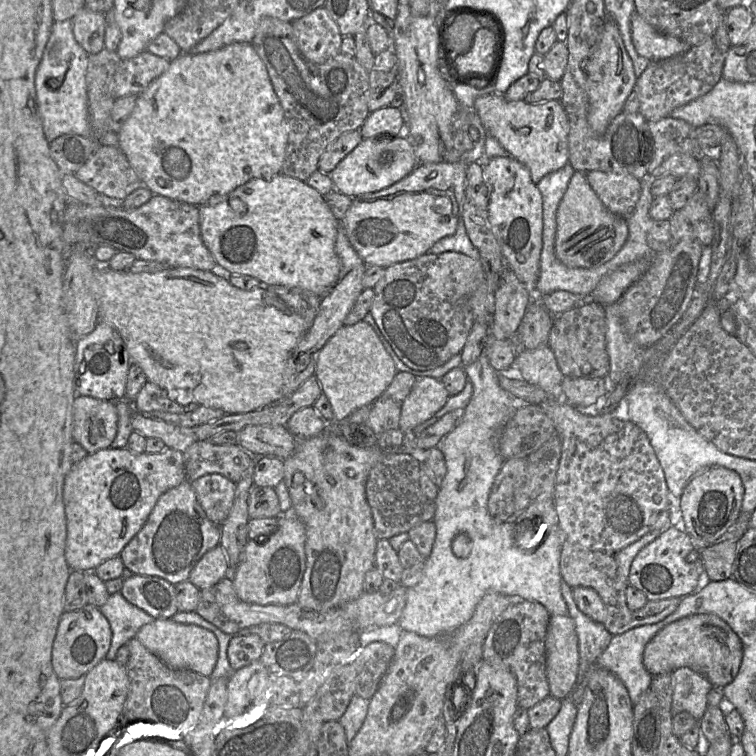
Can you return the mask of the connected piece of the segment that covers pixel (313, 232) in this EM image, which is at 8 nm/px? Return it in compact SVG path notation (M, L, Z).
M283 173L276 174L268 179L253 178L236 187L225 198L215 198L212 202L198 207L200 212L200 230L204 244L210 250L217 263L232 274L251 275L259 279L262 285L299 287L311 291L320 297L329 292L340 280L341 261L336 253L335 244L341 221L334 216L324 197L306 181L287 176Z

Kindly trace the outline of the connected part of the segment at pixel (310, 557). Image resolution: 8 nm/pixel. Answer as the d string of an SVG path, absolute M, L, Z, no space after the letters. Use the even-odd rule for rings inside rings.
M325 430L313 437L296 438L291 455L283 460L283 482L292 504L293 516L305 526L306 566L296 603L303 608L326 612L359 598L366 573L375 567L376 536L373 514L366 498L366 481L372 467L386 452L378 445L363 448L350 444L342 435Z

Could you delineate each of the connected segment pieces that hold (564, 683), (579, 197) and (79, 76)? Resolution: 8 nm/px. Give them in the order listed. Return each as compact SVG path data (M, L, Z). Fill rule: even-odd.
M552 615L546 638L546 676L550 695L563 700L575 687L579 648L575 623L569 615Z
M576 171L556 214L555 254L566 266L593 268L611 260L628 238L626 219L609 211L586 180L586 173Z
M54 20L35 75L37 104L48 143L69 133L94 137L88 113L87 64L88 54L74 38L72 20ZM54 44L60 45L60 50L55 53L53 53ZM51 78L57 79L61 83L58 88L52 89L48 86L48 80Z

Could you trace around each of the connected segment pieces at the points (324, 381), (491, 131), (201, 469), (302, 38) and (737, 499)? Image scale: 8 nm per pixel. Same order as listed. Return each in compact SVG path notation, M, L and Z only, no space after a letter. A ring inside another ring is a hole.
M365 321L343 325L321 348L315 376L334 412L335 420L347 418L354 410L373 404L398 372L374 329Z
M492 93L476 98L474 109L487 133L498 140L508 155L527 166L532 181L537 184L545 175L557 171L569 163L570 124L560 100L530 104L524 100L507 100L504 95Z
M198 440L183 453L186 479L193 482L205 474L218 473L239 482L255 457L238 444L213 444Z
M324 6L291 25L298 49L306 60L320 64L341 52L343 36Z
M711 466L697 472L685 485L679 497L679 514L683 529L693 539L713 543L737 520L744 495L744 486L739 474L722 466Z

